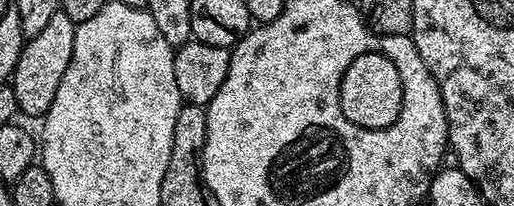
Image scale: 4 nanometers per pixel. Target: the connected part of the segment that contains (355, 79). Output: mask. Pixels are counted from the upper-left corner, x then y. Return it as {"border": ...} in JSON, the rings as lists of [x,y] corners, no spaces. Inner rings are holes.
{"border":[[[364,50],[364,53],[354,55],[353,59],[350,59],[349,65],[346,67],[346,75],[340,80],[340,96],[344,98],[342,102],[342,117],[345,117],[346,121],[349,121],[350,125],[356,129],[366,129],[368,133],[382,133],[384,129],[390,129],[392,125],[396,125],[399,121],[399,115],[403,112],[403,101],[405,96],[405,77],[401,75],[400,66],[397,66],[397,62],[394,62],[389,54],[384,54],[384,50]]]}

